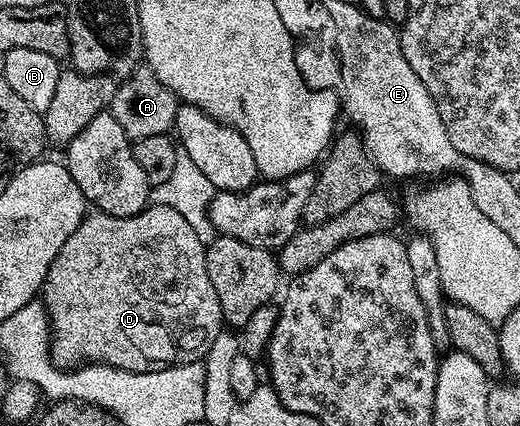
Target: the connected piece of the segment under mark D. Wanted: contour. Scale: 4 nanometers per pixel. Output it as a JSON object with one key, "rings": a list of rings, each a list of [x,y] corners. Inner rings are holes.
{"rings":[[[148,205],[133,217],[113,217],[101,210],[84,215],[69,241],[61,245],[61,253],[53,257],[41,292],[51,322],[51,354],[56,364],[104,363],[133,373],[149,373],[203,361],[217,335],[225,330],[221,301],[217,301],[209,269],[205,269],[206,252],[205,244],[193,233],[193,225],[169,205]]]}

